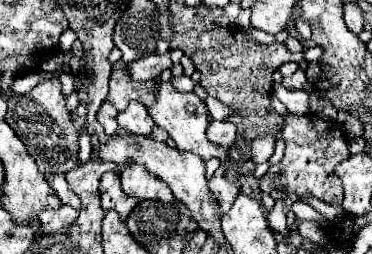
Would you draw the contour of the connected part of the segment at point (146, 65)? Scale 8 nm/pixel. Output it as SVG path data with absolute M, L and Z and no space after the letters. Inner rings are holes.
M150 54L146 58L140 58L132 64L128 64L128 72L134 80L152 80L152 78L158 78L166 68L172 66L172 60L170 60L170 54Z

